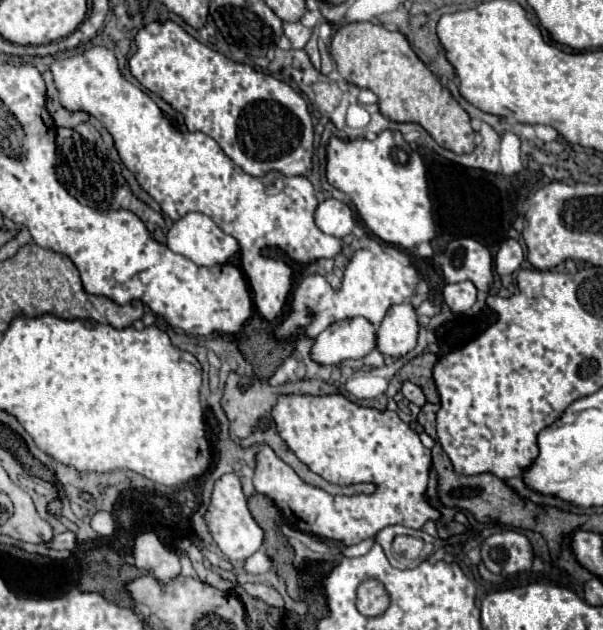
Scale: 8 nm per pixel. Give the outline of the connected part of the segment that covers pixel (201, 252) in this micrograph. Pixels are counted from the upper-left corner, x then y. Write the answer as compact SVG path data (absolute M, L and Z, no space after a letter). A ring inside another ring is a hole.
M189 212L171 226L171 230L167 234L167 246L173 252L189 258L191 262L195 262L199 266L225 264L239 250L239 244L237 244L237 240L233 236L225 234L209 216L199 214L199 212Z

